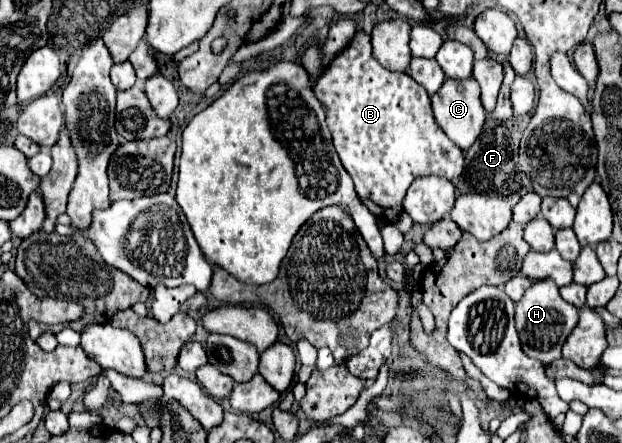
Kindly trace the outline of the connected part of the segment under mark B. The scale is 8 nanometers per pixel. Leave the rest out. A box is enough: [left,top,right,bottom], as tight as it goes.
[314,32,464,222]

